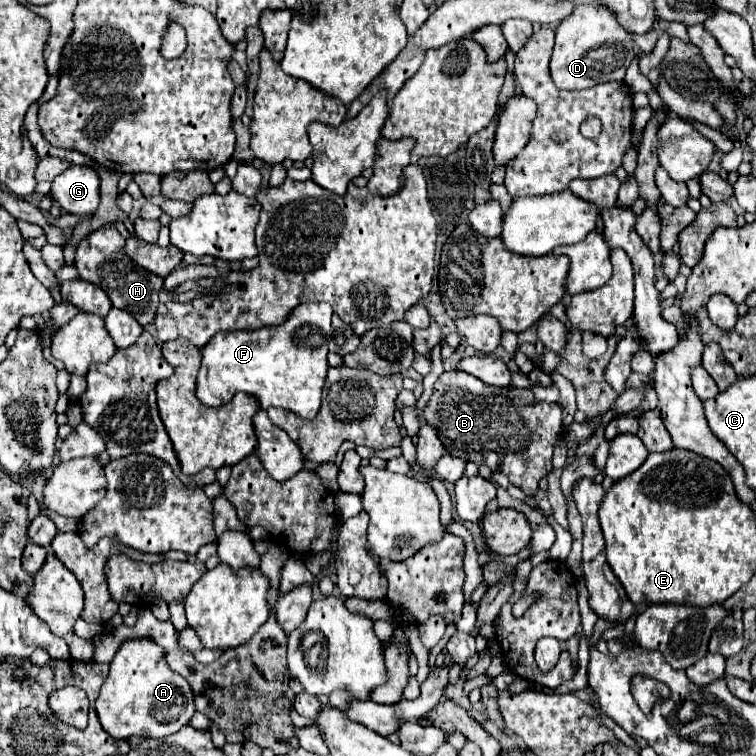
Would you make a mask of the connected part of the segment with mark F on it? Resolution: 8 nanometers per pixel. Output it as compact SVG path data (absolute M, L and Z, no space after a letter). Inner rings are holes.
M305 303L297 305L293 313L289 313L283 325L273 329L255 329L245 333L217 333L209 345L203 349L203 365L197 377L197 397L203 405L219 407L235 395L235 391L245 391L259 399L261 409L267 407L283 407L287 411L297 413L303 419L315 419L321 393L327 377L327 339L331 333L331 305L329 303Z

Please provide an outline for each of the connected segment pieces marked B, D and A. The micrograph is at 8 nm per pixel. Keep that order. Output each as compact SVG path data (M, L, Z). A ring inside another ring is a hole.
M445 371L437 379L433 397L425 407L425 419L437 427L447 453L477 465L487 465L491 471L501 471L513 485L521 487L525 495L535 495L539 481L553 469L551 457L553 445L561 433L561 407L557 403L533 403L531 389L491 387L465 371Z
M579 5L571 17L561 21L555 31L555 47L551 55L551 77L559 89L579 91L589 89L599 83L607 83L613 77L609 75L613 69L629 67L633 53L633 37L615 21L613 13L601 5Z
M151 637L127 639L111 661L107 681L95 701L103 729L115 739L129 737L167 737L187 725L195 713L189 681L169 669L165 649Z

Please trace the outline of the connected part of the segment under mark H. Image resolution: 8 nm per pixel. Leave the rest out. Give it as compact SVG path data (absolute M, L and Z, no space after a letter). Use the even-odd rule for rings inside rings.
M107 223L101 229L89 233L89 237L85 237L77 245L75 265L79 269L81 279L105 289L113 307L125 309L139 321L141 327L147 327L155 321L155 313L157 313L157 305L159 305L159 291L163 289L163 279L155 273L135 267L135 263L131 265L123 247L125 247L123 235L115 229L113 223ZM115 257L123 257L123 259L115 259Z

